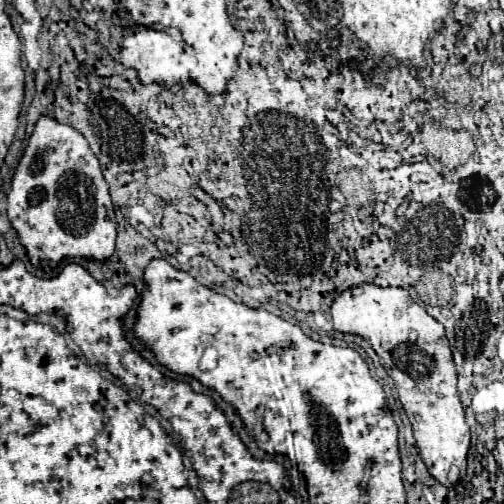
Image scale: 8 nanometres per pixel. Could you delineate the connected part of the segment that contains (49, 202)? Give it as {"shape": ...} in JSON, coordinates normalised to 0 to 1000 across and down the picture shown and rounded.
{"shape":[[[89,230],[73,238],[69,258],[58,274],[58,290],[26,345],[22,381],[14,385],[14,425],[38,468],[38,480],[54,496],[58,520],[69,532],[77,532],[81,520],[117,524],[129,512],[173,512],[208,520],[228,496],[228,417],[216,393],[216,369],[200,345],[188,306],[153,258]]]}

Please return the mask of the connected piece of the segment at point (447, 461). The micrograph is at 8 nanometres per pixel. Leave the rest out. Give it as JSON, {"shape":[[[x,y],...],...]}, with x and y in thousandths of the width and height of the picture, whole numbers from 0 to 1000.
{"shape":[[[712,563],[704,571],[685,575],[677,587],[665,591],[657,607],[661,647],[669,659],[692,659],[724,671],[748,706],[764,714],[768,742],[780,750],[792,794],[815,833],[819,865],[827,873],[831,901],[851,933],[851,940],[879,964],[899,966],[909,952],[917,952],[927,937],[927,893],[931,893],[931,845],[923,837],[923,813],[915,806],[907,782],[907,734],[899,722],[891,675],[883,667],[883,651],[855,631],[843,611],[823,603],[808,575],[800,571],[756,571],[744,563]]]}

